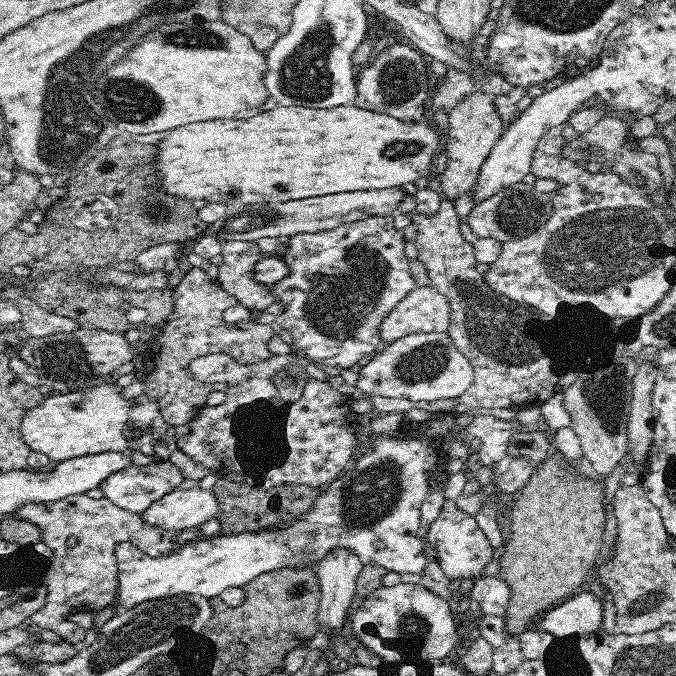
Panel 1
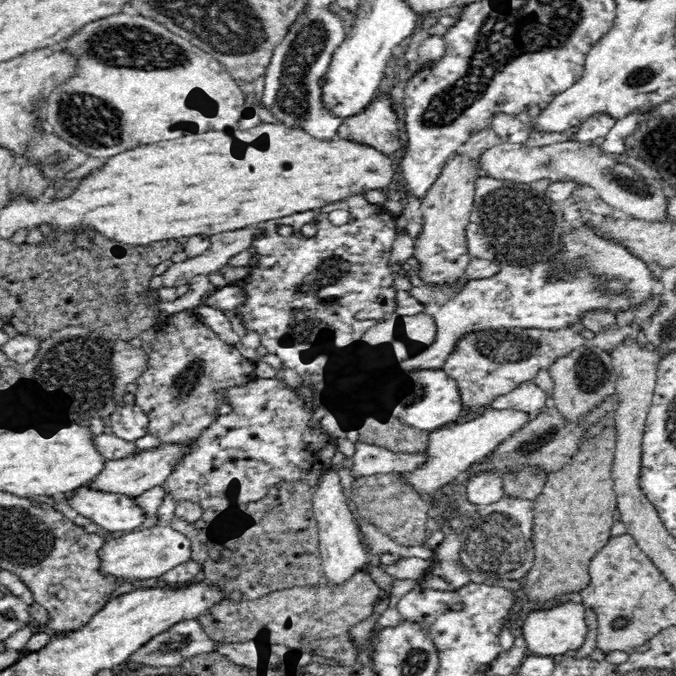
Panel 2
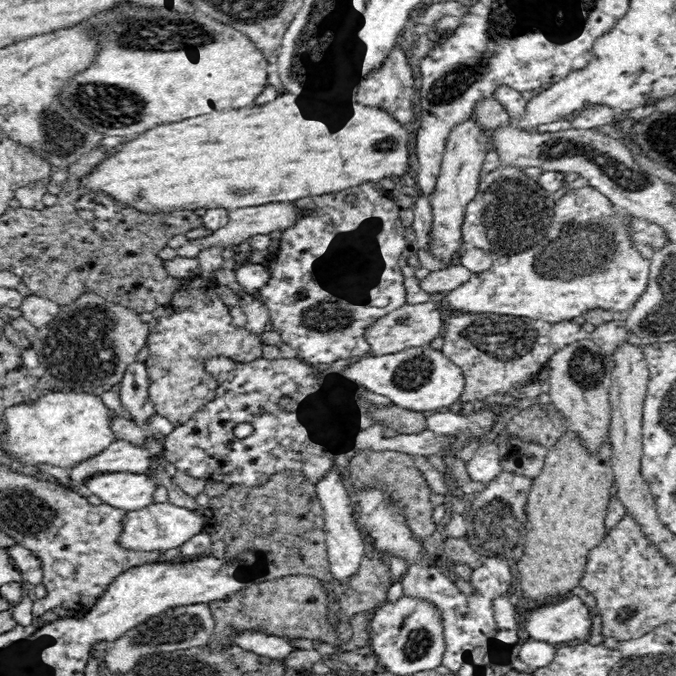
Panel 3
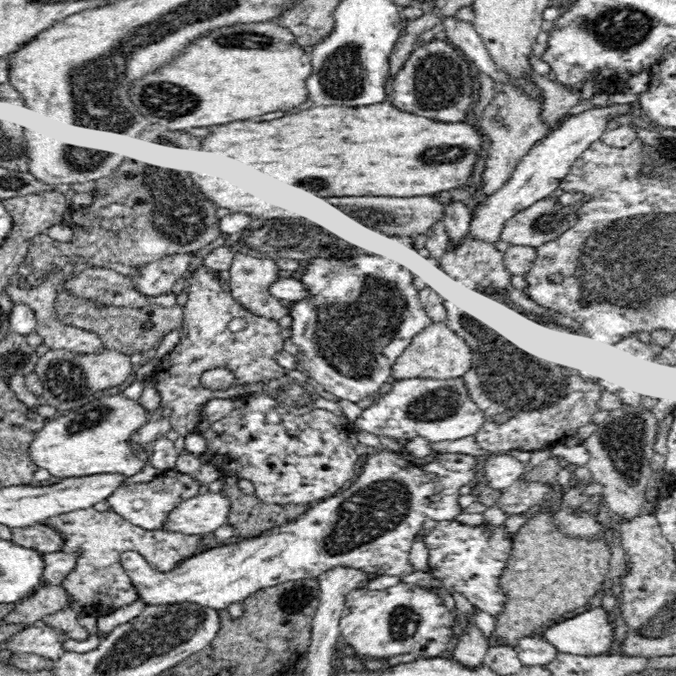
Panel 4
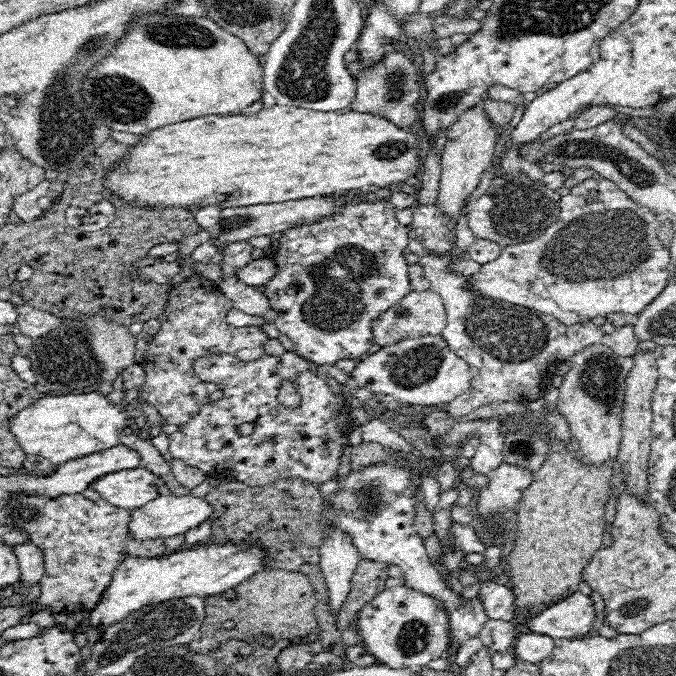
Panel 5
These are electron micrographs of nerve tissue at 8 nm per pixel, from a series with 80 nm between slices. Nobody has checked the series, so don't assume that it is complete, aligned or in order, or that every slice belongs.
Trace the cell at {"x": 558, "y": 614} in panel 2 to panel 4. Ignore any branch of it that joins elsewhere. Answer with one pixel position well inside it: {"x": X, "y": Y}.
{"x": 590, "y": 634}

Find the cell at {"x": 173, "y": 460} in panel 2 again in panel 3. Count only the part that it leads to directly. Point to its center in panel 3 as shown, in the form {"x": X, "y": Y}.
{"x": 122, "y": 456}

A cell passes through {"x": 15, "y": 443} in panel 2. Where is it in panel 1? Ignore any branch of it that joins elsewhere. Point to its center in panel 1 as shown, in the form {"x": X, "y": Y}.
{"x": 65, "y": 427}

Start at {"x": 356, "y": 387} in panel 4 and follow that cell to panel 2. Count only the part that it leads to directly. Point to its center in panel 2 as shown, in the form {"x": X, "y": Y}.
{"x": 303, "y": 295}

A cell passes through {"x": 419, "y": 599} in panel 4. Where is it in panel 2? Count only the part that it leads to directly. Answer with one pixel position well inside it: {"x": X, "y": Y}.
{"x": 404, "y": 658}

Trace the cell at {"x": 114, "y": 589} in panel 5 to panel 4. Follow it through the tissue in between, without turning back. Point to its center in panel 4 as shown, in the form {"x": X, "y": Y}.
{"x": 367, "y": 528}

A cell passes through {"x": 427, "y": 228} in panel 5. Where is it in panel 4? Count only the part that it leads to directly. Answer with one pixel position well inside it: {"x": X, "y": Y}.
{"x": 549, "y": 405}

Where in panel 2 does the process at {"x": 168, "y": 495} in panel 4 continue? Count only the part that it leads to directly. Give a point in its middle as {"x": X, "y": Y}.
{"x": 116, "y": 513}

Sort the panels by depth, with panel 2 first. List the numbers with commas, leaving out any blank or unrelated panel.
2, 3, 5, 1, 4

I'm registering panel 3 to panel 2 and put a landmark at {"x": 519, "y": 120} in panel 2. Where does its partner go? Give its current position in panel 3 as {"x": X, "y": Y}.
{"x": 524, "y": 101}

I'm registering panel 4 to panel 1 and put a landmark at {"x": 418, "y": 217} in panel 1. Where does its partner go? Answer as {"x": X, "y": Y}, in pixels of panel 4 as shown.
{"x": 444, "y": 227}

